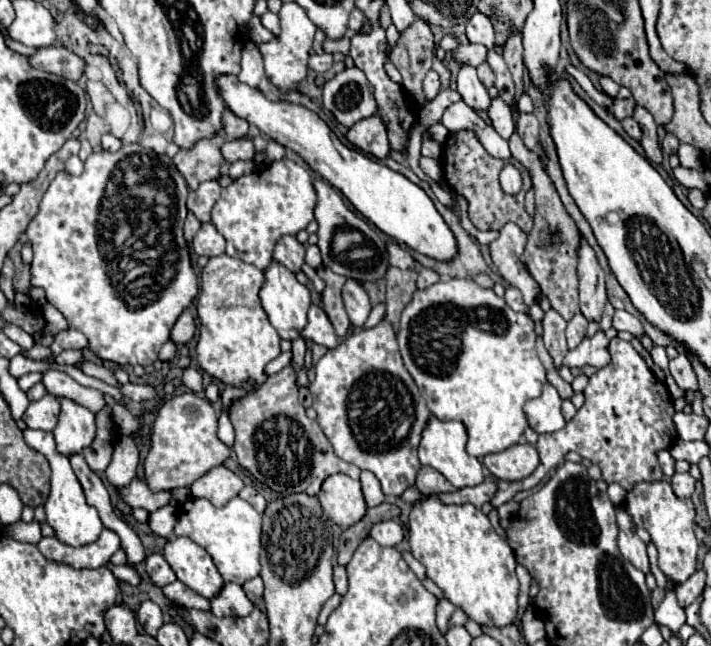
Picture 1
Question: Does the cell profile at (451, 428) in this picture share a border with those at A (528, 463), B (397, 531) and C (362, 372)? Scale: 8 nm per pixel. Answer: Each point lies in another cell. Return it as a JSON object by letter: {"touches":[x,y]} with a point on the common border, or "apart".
{"A":{"touches":[482,465]},"B":"apart","C":{"touches":[419,441]}}

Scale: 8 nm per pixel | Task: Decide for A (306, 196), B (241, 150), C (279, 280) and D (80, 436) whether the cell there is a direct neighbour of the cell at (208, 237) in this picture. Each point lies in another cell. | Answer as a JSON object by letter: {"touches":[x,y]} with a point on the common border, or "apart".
{"A":{"touches":[219,234]},"B":"apart","C":"apart","D":"apart"}

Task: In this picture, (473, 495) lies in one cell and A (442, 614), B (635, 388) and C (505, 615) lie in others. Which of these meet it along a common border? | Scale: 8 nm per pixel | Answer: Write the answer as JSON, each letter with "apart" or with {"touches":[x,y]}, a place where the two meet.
{"A":"apart","B":{"touches":[495,492]},"C":{"touches":[456,504]}}

